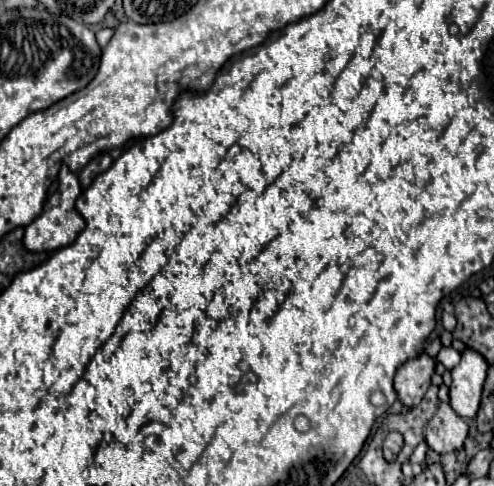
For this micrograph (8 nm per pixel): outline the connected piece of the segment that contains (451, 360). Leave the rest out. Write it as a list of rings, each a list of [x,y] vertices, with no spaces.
[[[442,347],[440,353],[436,355],[436,359],[446,367],[446,369],[454,369],[458,365],[460,359],[456,359],[456,349],[452,347]]]

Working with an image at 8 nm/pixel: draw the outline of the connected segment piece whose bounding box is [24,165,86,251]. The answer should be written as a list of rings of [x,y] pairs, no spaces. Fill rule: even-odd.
[[[62,165],[58,181],[60,181],[58,193],[52,195],[52,197],[46,201],[42,215],[38,215],[38,217],[26,227],[24,245],[26,245],[26,249],[30,249],[30,251],[54,251],[54,249],[66,247],[66,245],[70,245],[70,243],[74,241],[74,237],[78,237],[78,233],[86,227],[86,221],[82,219],[82,215],[80,215],[80,213],[76,211],[76,207],[74,207],[78,195],[82,193],[78,173],[74,173],[74,171],[70,171],[66,165]]]

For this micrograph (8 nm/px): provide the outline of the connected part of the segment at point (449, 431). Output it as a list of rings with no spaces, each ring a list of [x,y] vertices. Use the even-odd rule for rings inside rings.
[[[448,403],[438,405],[438,411],[424,429],[424,439],[436,453],[450,453],[460,449],[466,435],[468,423],[460,415],[456,415]]]

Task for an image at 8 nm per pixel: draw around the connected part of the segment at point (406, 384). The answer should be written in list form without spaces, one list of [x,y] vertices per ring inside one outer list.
[[[422,353],[418,359],[408,359],[394,377],[394,389],[404,407],[414,409],[430,387],[430,377],[434,373],[436,361]]]

